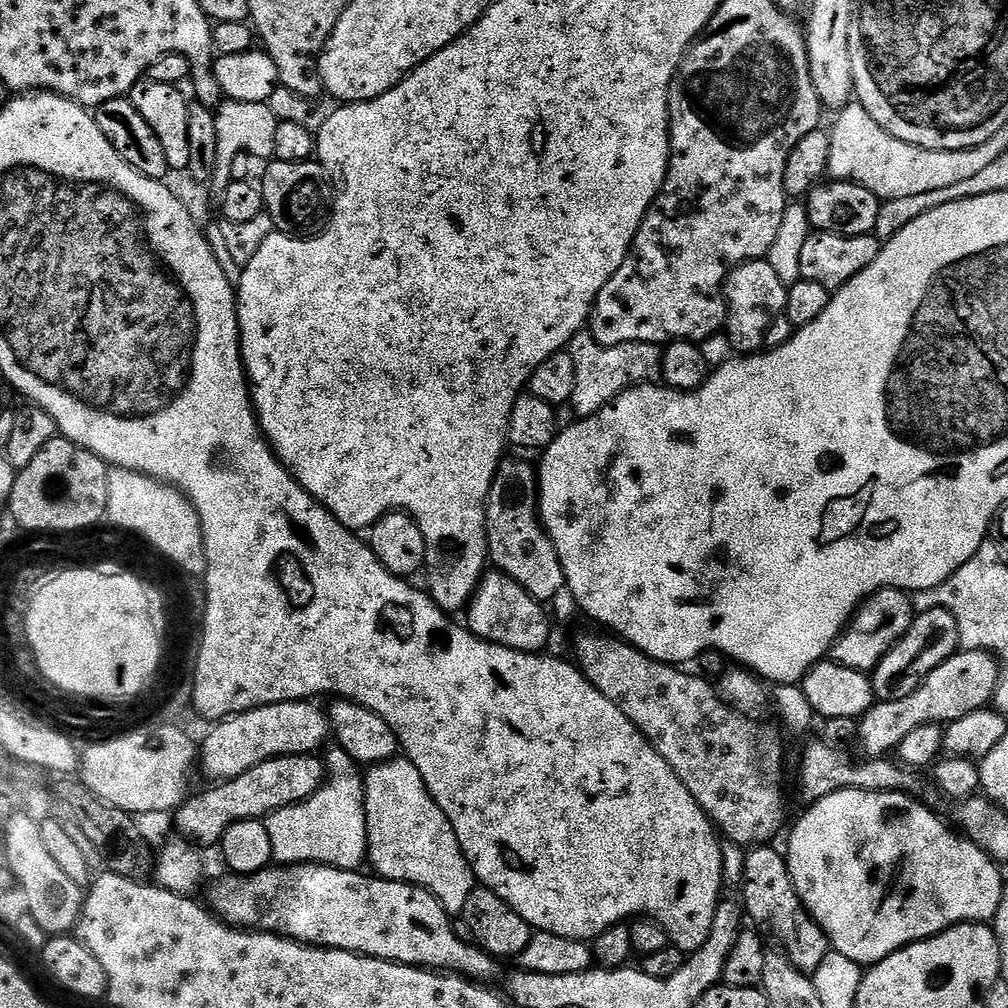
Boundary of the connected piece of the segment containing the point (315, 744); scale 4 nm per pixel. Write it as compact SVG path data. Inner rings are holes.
M291 700L285 704L275 704L274 706L262 706L249 712L240 712L237 716L229 716L227 720L221 720L215 725L216 728L208 737L204 744L198 748L198 764L208 776L213 776L213 781L223 782L238 778L238 774L246 774L254 766L266 762L270 758L279 756L293 756L294 754L319 753L329 743L330 725L327 711L323 707L319 708L319 703L307 700Z

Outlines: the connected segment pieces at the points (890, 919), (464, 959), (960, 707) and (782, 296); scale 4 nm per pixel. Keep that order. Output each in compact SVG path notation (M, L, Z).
M857 788L838 790L826 798L815 801L812 808L792 828L792 837L786 847L786 859L790 878L796 887L796 893L804 908L828 933L828 943L838 954L846 954L854 962L862 966L871 966L882 962L890 954L902 950L919 940L928 940L932 936L953 928L955 924L979 924L993 919L994 913L1002 902L1002 894L1006 891L1001 865L991 856L986 855L973 840L959 831L947 828L930 809L915 800L915 795L906 792L863 792Z
M329 864L269 866L253 876L225 875L225 880L218 881L209 890L207 903L215 915L233 928L278 932L316 948L337 948L379 960L393 960L395 964L409 964L411 968L457 972L470 980L492 982L497 961L475 943L458 938L453 917L425 888L362 873L350 868L332 868Z
M959 651L951 656L938 670L934 670L907 698L898 698L898 702L879 701L872 705L865 716L860 717L860 748L865 757L884 758L895 753L896 747L923 724L939 724L947 726L958 718L966 718L966 714L974 714L974 710L989 707L1000 685L1000 666L991 652Z
M768 259L751 260L742 266L738 266L734 271L729 272L728 281L724 283L724 297L728 303L728 317L724 320L722 329L723 335L736 354L756 354L764 348L766 330L772 324L775 316L781 315L786 306L788 288L784 286L782 280L778 278L776 271L770 266Z

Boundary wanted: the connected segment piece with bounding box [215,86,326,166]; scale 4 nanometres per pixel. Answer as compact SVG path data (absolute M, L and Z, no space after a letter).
M279 86L268 104L243 104L237 100L225 99L220 107L215 109L218 126L218 162L221 166L230 165L234 158L243 152L247 152L257 161L271 161L274 157L274 134L278 120L295 122L317 132L326 119L325 112L323 113L317 106L315 101L304 99L293 91Z

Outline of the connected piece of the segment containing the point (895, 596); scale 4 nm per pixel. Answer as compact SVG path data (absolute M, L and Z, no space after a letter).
M901 588L878 590L856 609L856 615L834 642L830 659L850 670L872 673L878 666L878 662L902 638L902 634L910 630L913 615L914 600L909 593Z

